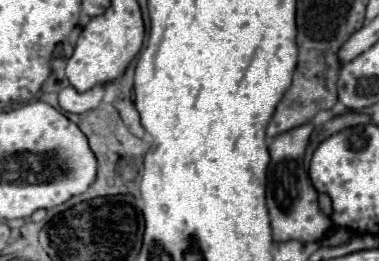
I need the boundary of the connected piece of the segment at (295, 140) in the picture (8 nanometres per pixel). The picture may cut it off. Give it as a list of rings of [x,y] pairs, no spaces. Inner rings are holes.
[[[312,124],[296,126],[284,134],[278,134],[270,148],[270,166],[268,166],[268,184],[266,184],[266,204],[270,212],[270,222],[272,222],[272,234],[276,242],[286,242],[286,240],[300,240],[300,242],[312,242],[320,240],[328,228],[332,226],[330,218],[324,216],[318,210],[318,192],[308,180],[308,174],[304,170],[304,152],[308,138],[312,134]]]

